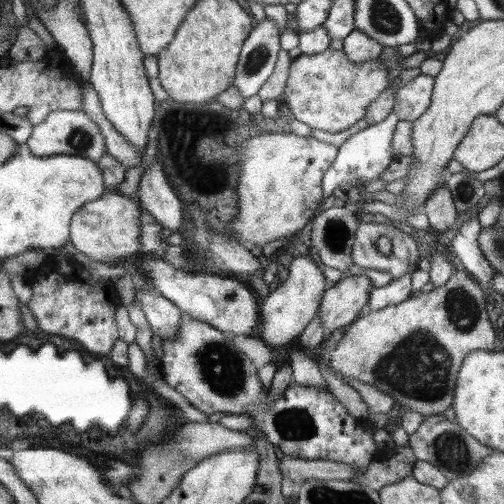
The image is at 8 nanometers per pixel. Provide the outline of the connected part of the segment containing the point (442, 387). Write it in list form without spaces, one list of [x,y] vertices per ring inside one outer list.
[[[456,270],[444,286],[429,292],[410,294],[404,302],[369,311],[346,326],[336,347],[330,351],[327,368],[344,379],[374,386],[388,394],[394,403],[420,414],[436,415],[453,408],[460,366],[472,350],[494,350],[495,327],[486,312],[486,298],[479,284],[466,270]]]

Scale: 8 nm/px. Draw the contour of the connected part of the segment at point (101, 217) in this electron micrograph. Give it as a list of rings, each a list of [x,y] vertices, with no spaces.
[[[106,190],[98,199],[82,205],[71,218],[70,242],[90,260],[108,266],[126,264],[140,249],[140,207],[134,199]]]

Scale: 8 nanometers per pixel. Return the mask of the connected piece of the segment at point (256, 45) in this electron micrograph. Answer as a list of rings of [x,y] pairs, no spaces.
[[[266,18],[250,32],[248,38],[244,41],[238,65],[236,65],[233,84],[244,100],[250,98],[250,96],[254,96],[254,94],[258,94],[260,87],[268,80],[268,77],[274,70],[274,64],[276,63],[280,49],[280,33],[274,21]]]

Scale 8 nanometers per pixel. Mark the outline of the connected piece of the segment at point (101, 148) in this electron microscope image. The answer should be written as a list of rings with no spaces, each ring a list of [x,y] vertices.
[[[54,110],[49,112],[44,121],[33,126],[27,145],[32,154],[41,157],[68,155],[88,158],[96,162],[104,153],[108,153],[106,142],[102,138],[102,132],[98,130],[96,122],[92,118],[88,118],[88,114],[82,110]]]

